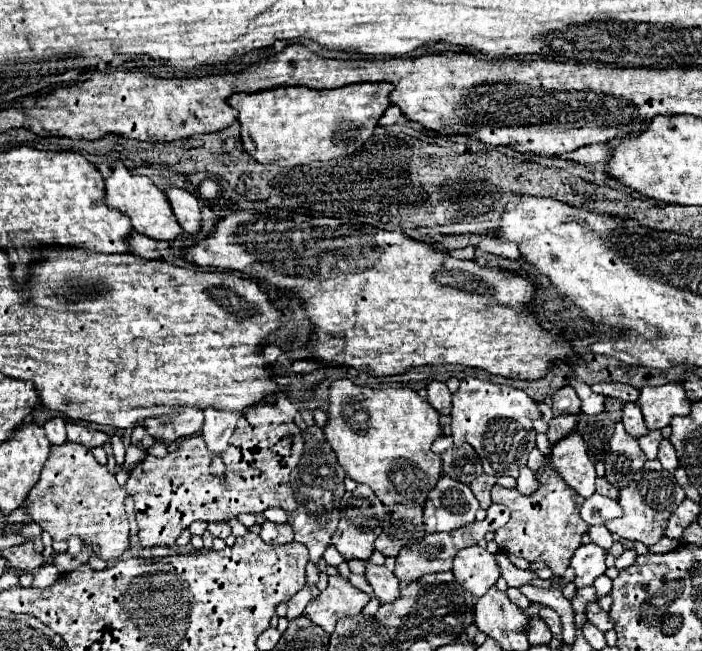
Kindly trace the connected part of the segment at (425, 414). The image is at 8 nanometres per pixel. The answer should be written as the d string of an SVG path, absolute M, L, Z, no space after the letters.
M336 380L330 388L330 398L328 398L330 418L324 428L324 436L336 454L336 462L354 482L368 484L382 504L390 508L396 504L424 506L436 482L444 474L440 456L436 456L430 450L432 442L442 436L438 412L434 412L434 408L410 388L380 388L380 390L360 388L360 390L362 398L348 400L348 380Z

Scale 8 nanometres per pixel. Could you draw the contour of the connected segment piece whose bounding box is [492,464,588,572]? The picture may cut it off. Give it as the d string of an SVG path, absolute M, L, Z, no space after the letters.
M550 464L538 470L536 478L540 488L532 496L522 496L516 488L506 490L498 484L492 488L492 502L500 502L510 510L510 520L496 530L494 542L502 552L512 552L528 562L544 560L552 572L566 572L570 558L582 544L582 534L588 530L588 524L580 518L580 506L584 498L576 492L570 492Z

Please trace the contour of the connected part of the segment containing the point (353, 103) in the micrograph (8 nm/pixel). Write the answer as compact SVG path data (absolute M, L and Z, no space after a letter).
M378 82L378 84L348 84L342 88L332 90L310 90L306 86L286 86L286 88L272 88L262 90L256 94L232 94L226 102L238 110L240 122L240 140L242 148L260 164L278 164L286 168L310 164L314 160L334 160L338 156L348 156L356 152L374 132L380 116L390 106L388 94L392 92L392 84Z

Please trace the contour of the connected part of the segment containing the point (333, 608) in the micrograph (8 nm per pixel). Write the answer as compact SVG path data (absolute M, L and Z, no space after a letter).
M330 576L328 588L306 606L304 616L322 626L326 634L332 634L340 618L360 614L368 600L370 598L354 588L344 576Z

